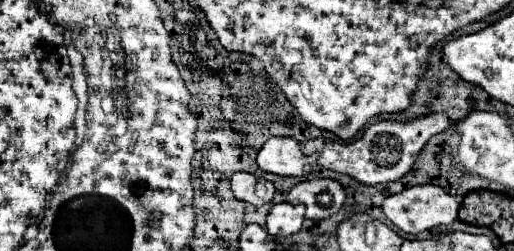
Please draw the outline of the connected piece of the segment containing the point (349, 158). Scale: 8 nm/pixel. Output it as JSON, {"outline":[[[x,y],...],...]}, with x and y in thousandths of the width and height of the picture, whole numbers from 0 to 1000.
{"outline":[[[839,450],[819,458],[800,482],[733,482],[726,490],[706,546],[691,562],[640,562],[640,554],[617,554],[609,562],[609,602],[621,610],[621,649],[632,673],[671,689],[687,705],[698,729],[710,737],[737,737],[780,713],[807,649],[811,610],[823,594],[823,578],[850,530],[866,522],[874,506],[874,474],[866,450]]]}

